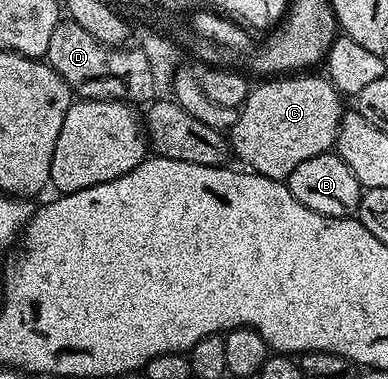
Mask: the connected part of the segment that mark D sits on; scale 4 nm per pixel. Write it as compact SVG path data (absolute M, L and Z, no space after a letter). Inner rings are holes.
M72 20L56 26L50 35L50 47L46 58L53 71L72 88L77 98L90 101L115 101L127 98L129 102L148 103L157 96L150 63L139 47L109 47L94 39ZM128 93L128 94L127 94Z

